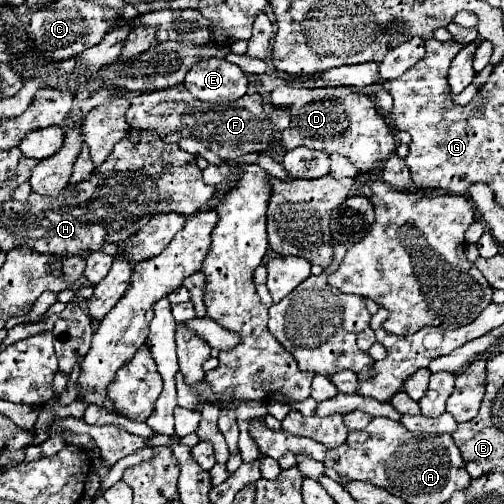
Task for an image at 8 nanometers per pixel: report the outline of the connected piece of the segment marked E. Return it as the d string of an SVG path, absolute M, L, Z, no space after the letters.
M201 60L185 76L185 88L203 102L221 104L239 100L247 92L247 78L227 60Z

